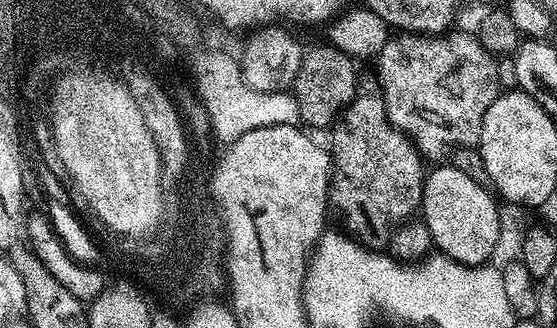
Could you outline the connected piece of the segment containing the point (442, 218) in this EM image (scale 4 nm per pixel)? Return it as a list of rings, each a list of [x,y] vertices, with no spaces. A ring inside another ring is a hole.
[[[441,163],[428,170],[419,213],[440,252],[464,265],[484,265],[501,241],[501,213],[496,200],[488,188],[479,186],[452,163]]]

